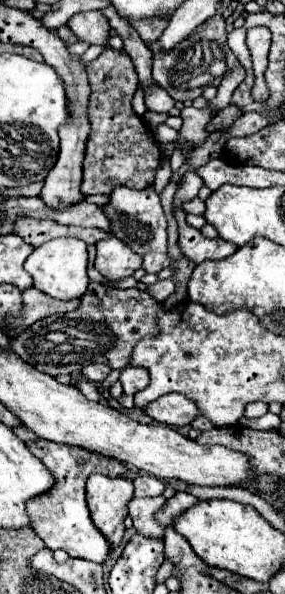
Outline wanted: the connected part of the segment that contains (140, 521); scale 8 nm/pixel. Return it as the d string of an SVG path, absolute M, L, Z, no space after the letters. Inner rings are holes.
M156 496L156 498L132 498L128 502L128 516L134 520L134 528L142 532L144 536L164 536L164 530L156 524L154 512L164 506L166 498Z

